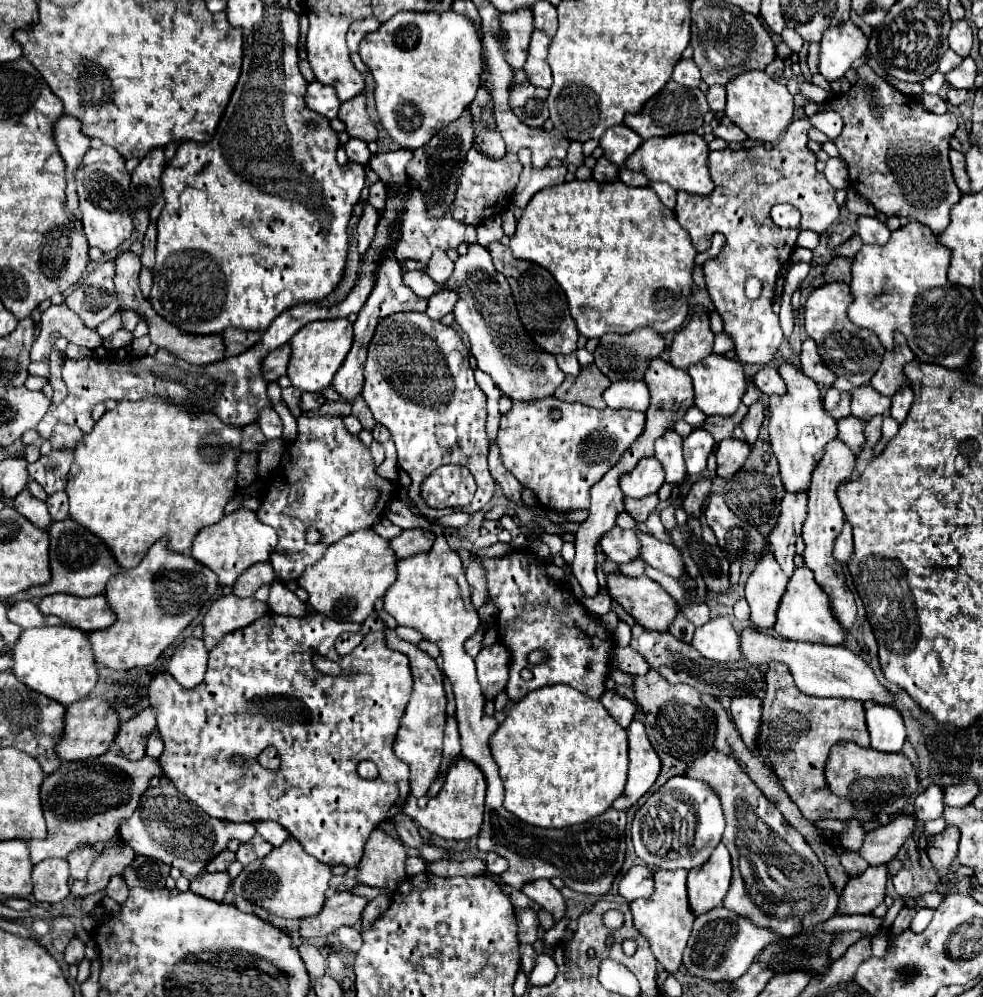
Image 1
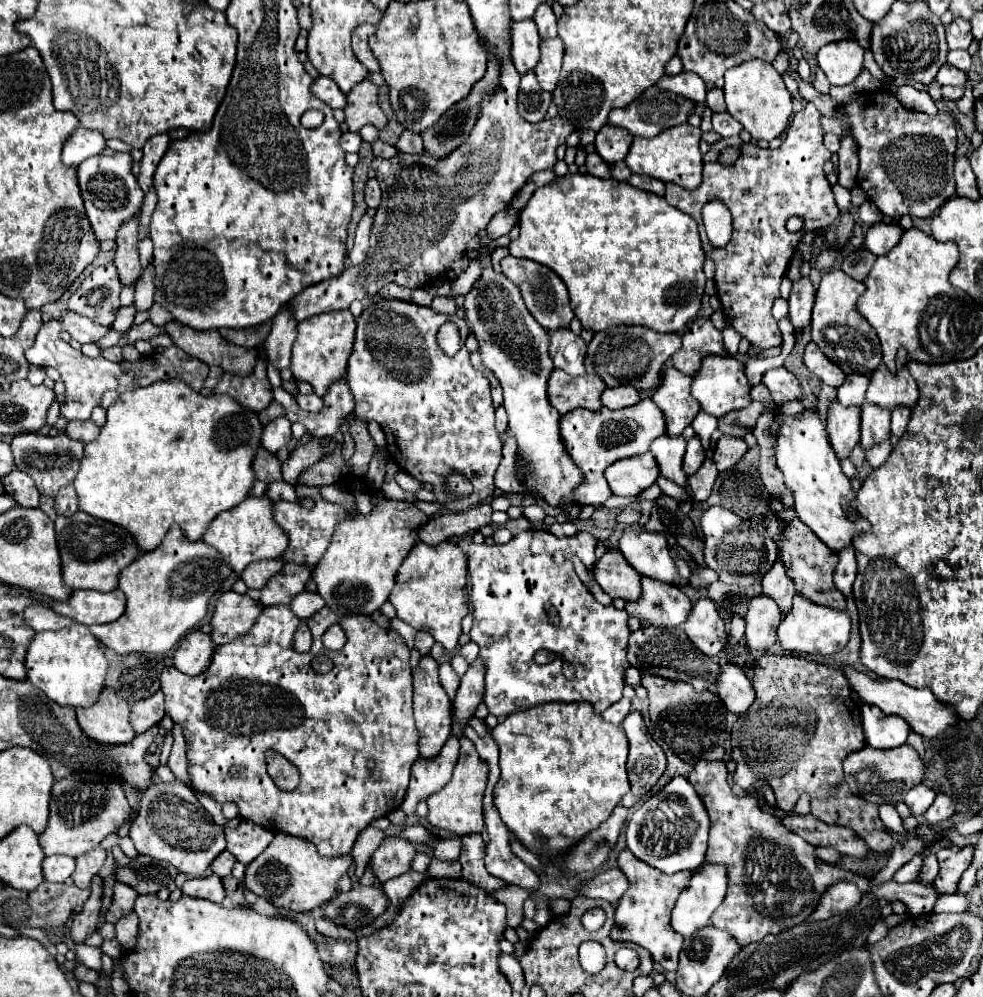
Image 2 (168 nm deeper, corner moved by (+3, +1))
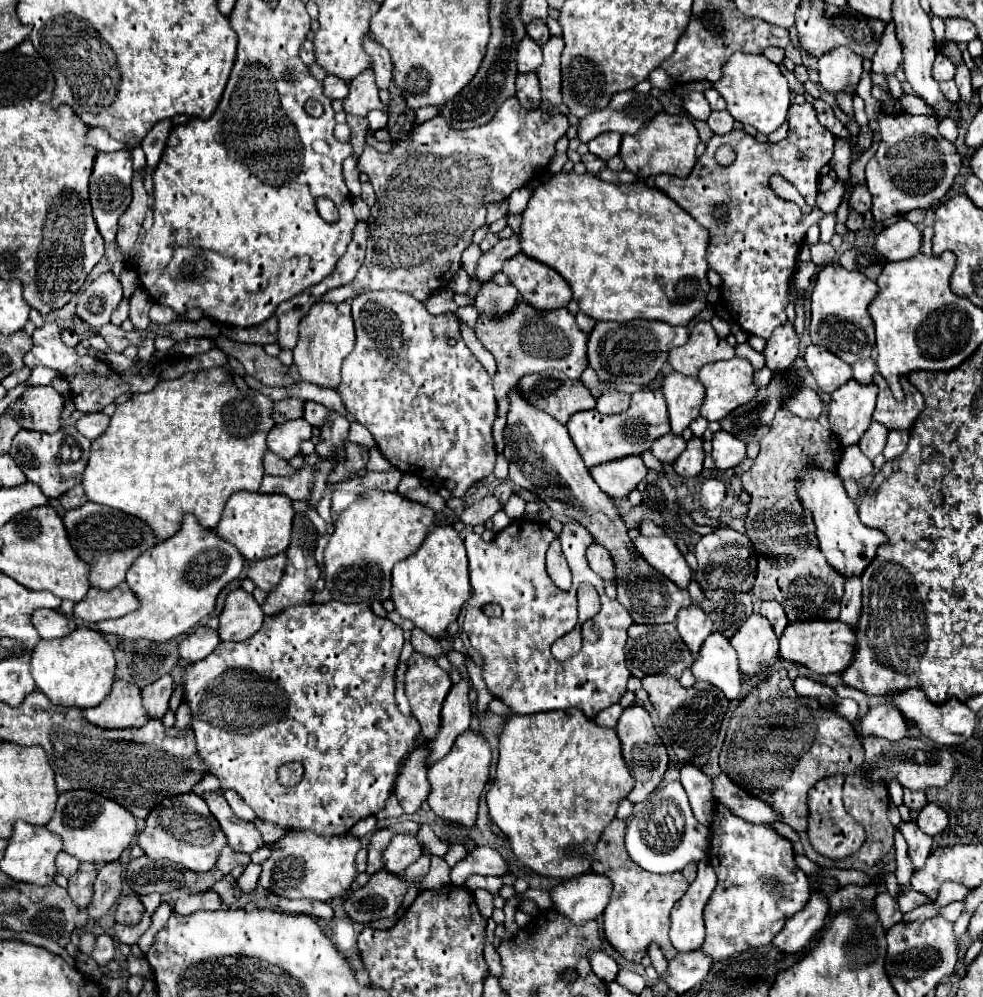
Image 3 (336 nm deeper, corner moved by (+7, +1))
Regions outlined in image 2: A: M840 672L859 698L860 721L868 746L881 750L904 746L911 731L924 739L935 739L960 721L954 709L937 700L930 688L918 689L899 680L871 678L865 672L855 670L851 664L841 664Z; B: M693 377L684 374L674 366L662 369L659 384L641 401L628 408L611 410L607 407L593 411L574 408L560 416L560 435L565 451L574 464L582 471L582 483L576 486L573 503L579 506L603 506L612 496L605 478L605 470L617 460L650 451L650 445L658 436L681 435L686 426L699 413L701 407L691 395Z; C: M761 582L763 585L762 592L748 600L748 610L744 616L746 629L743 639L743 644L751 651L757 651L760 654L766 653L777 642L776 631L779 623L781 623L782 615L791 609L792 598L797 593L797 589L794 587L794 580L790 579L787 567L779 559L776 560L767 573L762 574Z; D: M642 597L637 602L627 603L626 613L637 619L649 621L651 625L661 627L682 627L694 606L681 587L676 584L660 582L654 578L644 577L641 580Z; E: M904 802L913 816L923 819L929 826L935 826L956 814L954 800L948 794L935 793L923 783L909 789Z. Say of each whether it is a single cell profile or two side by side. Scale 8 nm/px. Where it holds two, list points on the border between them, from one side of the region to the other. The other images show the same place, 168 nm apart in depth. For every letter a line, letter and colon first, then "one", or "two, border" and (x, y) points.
A: two, border (859, 704), (862, 702), (872, 703), (877, 705), (886, 714), (896, 714), (912, 730)
B: two, border (648, 394), (649, 398), (663, 414), (664, 434)
C: two, border (762, 592), (767, 594), (783, 613)
D: one
E: two, border (936, 793), (934, 799), (924, 812), (923, 818)

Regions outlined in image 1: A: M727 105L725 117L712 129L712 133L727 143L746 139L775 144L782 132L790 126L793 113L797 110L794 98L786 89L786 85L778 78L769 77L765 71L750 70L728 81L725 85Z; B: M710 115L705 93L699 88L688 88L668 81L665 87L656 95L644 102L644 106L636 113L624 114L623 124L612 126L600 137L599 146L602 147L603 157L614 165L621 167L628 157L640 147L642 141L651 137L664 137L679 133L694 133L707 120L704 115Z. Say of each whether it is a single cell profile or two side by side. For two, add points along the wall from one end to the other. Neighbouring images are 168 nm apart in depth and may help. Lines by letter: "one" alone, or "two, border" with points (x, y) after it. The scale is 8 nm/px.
A: two, border (725, 116), (737, 126), (747, 137)
B: two, border (622, 124), (625, 124), (643, 139)

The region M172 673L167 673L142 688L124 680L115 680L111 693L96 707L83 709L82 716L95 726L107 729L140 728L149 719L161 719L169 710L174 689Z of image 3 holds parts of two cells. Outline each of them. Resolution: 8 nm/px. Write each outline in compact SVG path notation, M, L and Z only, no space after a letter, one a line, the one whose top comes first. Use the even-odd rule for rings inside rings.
M167 673L151 684L142 687L142 704L150 719L161 719L169 710L174 689L172 673Z
M115 680L103 702L83 709L82 716L107 729L140 728L150 719L142 704L142 689L124 680Z

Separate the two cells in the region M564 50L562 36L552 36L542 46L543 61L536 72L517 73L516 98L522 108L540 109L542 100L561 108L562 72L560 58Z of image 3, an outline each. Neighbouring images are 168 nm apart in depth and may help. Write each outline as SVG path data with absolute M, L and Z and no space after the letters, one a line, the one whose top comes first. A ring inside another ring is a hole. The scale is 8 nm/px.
M552 36L542 46L543 61L536 70L542 100L547 100L561 108L562 100L562 72L560 58L564 50L562 36Z
M536 72L517 73L516 98L519 99L522 108L540 109L542 98Z

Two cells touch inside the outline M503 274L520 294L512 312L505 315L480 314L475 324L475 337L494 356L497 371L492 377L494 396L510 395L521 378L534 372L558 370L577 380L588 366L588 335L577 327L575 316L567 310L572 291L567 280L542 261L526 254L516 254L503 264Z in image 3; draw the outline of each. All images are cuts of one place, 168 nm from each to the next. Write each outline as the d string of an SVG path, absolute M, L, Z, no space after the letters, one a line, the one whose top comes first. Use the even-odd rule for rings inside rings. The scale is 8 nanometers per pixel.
M520 253L508 258L503 264L502 272L509 279L510 285L517 288L520 297L534 308L538 308L538 311L567 307L568 302L572 300L572 291L567 280L557 270L551 269L542 261L531 259L531 256Z
M518 297L512 312L505 315L478 315L475 337L494 356L497 371L492 377L494 396L510 395L521 378L534 372L558 370L569 379L577 380L588 366L588 335L577 327L575 316L566 307L553 311L538 311L525 299Z

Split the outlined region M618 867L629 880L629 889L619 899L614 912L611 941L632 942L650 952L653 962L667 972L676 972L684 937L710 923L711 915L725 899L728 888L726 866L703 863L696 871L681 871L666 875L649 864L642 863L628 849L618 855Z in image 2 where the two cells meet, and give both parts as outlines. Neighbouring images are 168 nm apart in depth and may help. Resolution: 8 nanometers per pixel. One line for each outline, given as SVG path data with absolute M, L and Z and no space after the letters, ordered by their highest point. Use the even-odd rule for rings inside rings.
M628 849L618 855L618 867L629 880L630 886L615 906L614 926L610 930L611 941L624 944L632 942L649 951L653 962L661 964L664 970L676 972L684 937L671 927L672 910L679 894L688 886L693 872L681 871L666 875L642 863Z
M703 863L691 875L688 886L683 889L672 910L671 927L683 937L693 935L698 928L710 923L711 915L725 899L728 888L726 866L719 863Z

